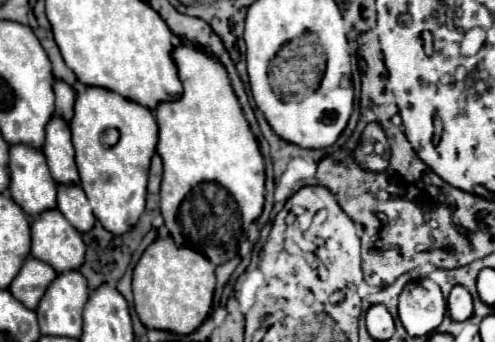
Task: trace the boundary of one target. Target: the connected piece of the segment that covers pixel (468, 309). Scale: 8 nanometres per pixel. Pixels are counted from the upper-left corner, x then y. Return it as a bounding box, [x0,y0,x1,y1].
[446,287,472,323]

